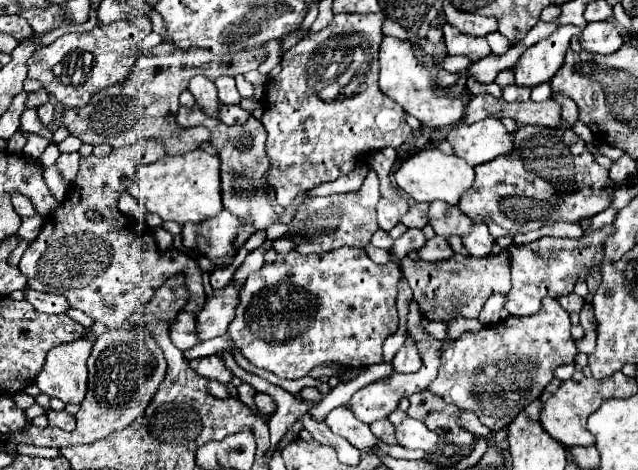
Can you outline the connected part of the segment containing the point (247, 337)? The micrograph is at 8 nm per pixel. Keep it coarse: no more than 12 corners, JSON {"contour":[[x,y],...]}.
{"contour":[[340,247],[248,275],[228,335],[300,379],[382,363],[394,261]]}

